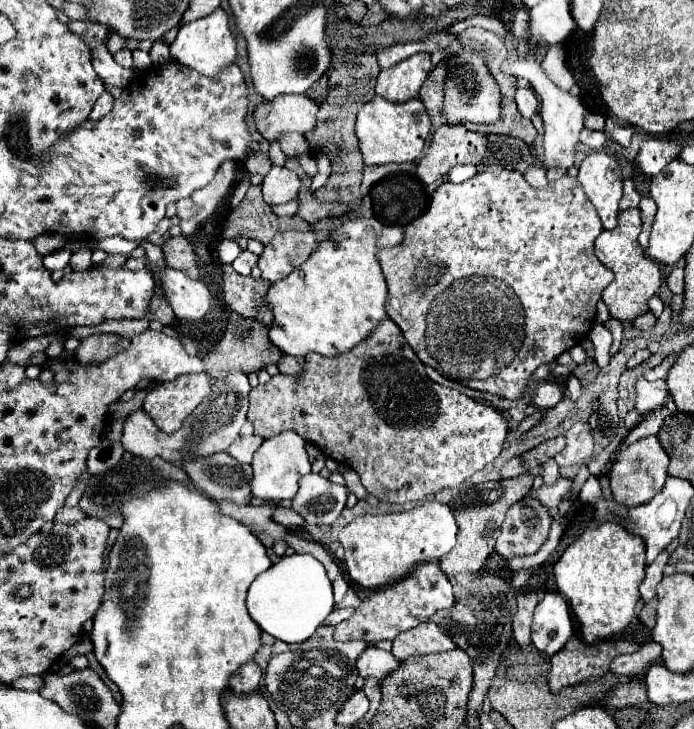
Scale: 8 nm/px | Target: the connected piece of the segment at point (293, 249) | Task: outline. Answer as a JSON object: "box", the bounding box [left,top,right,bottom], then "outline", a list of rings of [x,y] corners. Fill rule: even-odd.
{"box":[258,230,318,284],"outline":[[[312,230],[278,232],[274,240],[260,254],[258,266],[262,270],[262,280],[274,284],[286,278],[316,250],[316,246],[318,244],[316,244],[316,236]]]}

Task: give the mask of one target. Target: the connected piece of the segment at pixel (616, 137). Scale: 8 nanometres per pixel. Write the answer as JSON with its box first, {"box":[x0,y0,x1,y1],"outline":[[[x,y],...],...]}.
{"box":[610,126,632,146],"outline":[[[618,126],[610,138],[622,146],[630,146],[630,136],[632,136],[632,126]]]}

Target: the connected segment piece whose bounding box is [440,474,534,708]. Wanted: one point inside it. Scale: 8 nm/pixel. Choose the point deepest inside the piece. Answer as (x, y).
(480, 623)

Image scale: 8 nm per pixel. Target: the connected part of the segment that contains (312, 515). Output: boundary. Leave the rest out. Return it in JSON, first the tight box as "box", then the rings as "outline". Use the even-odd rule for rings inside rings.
{"box":[292,474,348,524],"outline":[[[320,474],[300,478],[300,490],[294,496],[292,508],[310,524],[334,524],[346,506],[348,490]]]}

